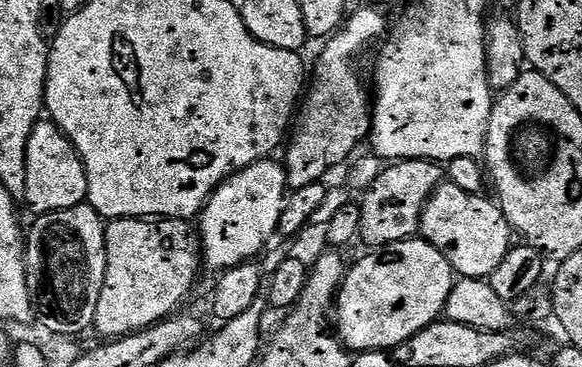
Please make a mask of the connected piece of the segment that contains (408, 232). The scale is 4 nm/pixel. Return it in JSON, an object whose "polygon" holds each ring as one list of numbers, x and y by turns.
{"polygon":[[399,161,390,164,360,198,360,240,366,241,373,249,381,249,391,243,416,238,425,204,442,181,442,166,435,161]]}

